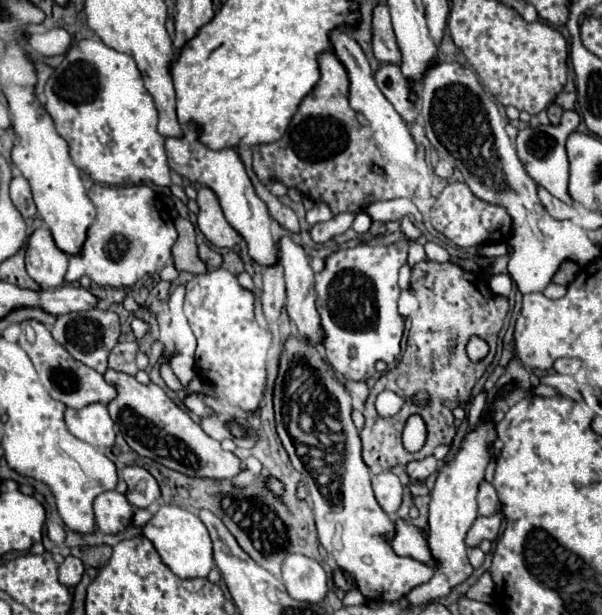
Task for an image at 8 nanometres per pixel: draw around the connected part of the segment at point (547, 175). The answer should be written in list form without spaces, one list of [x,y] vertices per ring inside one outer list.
[[[572,109],[572,111],[564,111],[558,125],[526,127],[526,129],[520,129],[516,137],[516,153],[526,173],[536,181],[536,185],[544,187],[548,193],[552,193],[556,199],[568,205],[574,201],[568,197],[568,157],[566,157],[564,143],[566,143],[566,137],[578,127],[578,123],[580,123],[580,115]]]

